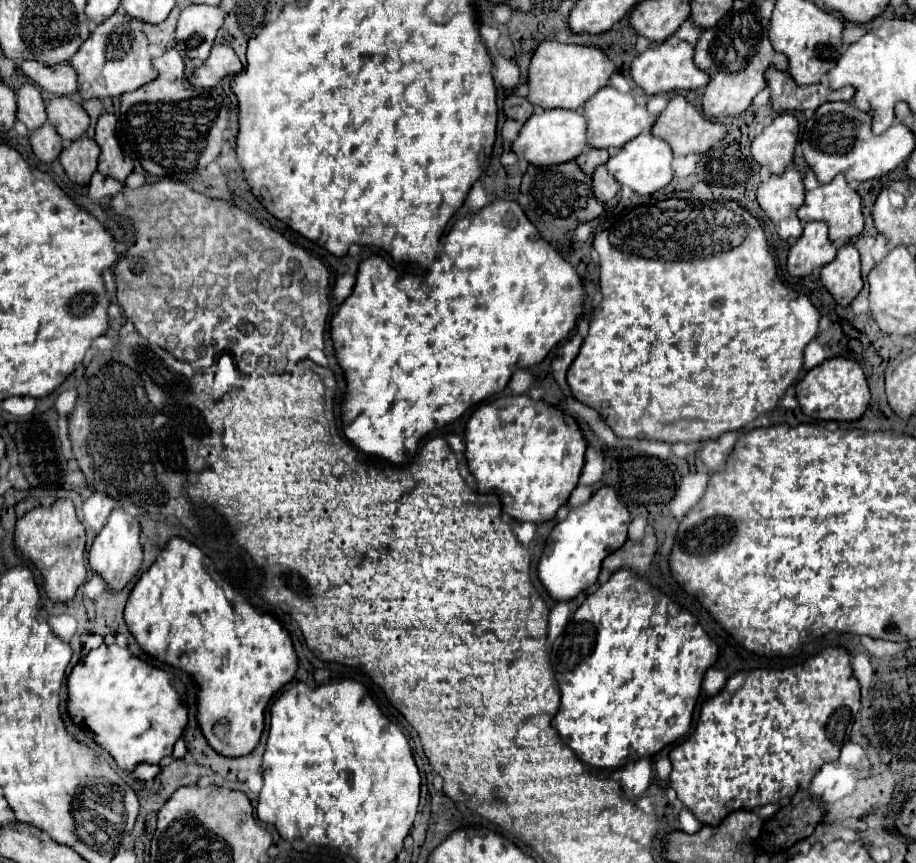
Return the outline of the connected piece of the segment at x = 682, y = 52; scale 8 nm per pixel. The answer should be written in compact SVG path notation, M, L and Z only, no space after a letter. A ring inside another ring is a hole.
M674 36L666 38L664 42L648 48L646 52L642 52L640 56L636 56L630 64L630 74L632 80L648 94L664 94L664 92L680 92L680 90L698 90L704 88L710 80L710 76L706 72L702 72L700 68L696 68L694 60L694 48L690 44L686 44L684 40L678 40Z

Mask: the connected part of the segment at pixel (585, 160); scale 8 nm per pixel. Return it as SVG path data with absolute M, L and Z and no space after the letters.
M590 148L586 154L582 152L574 162L582 168L584 174L592 174L596 166L600 164L606 164L610 158L610 152L608 150L596 150L596 148Z

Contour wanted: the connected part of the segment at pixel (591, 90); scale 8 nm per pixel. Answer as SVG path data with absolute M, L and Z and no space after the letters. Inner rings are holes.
M546 40L536 48L528 66L528 102L540 108L576 110L608 84L608 78L614 70L614 64L600 48Z

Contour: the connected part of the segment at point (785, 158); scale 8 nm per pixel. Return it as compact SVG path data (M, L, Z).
M778 114L760 136L752 140L752 158L772 174L780 174L794 158L798 142L798 120L792 114Z

